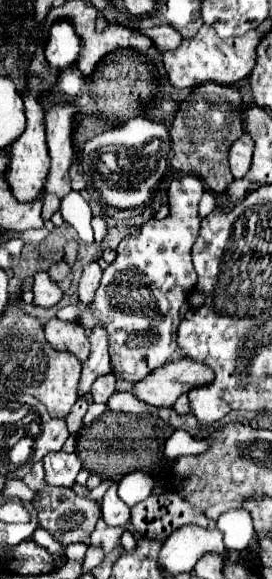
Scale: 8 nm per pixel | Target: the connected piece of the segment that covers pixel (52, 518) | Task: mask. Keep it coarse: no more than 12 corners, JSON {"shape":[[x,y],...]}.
{"shape":[[37,461],[23,477],[39,491],[39,527],[57,541],[87,543],[97,501],[51,487]]}

